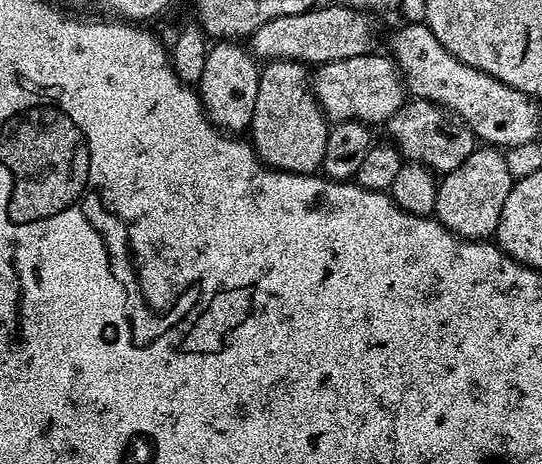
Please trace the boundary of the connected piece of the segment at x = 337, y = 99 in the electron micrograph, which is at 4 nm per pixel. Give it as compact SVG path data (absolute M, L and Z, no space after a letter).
M379 51L318 66L311 77L311 87L315 90L315 98L319 100L323 114L332 122L362 121L372 126L382 126L405 100L405 86L399 66L390 56L382 57Z

